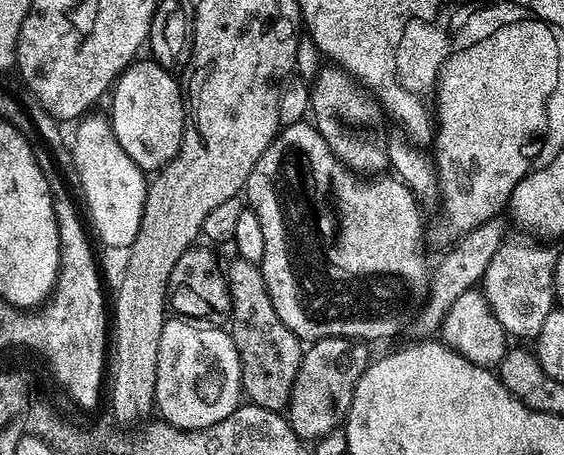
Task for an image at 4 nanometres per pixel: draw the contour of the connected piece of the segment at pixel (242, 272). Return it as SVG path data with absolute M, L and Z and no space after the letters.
M234 258L226 266L224 276L231 297L232 320L228 323L228 331L241 358L243 393L251 403L283 411L289 405L291 387L299 373L303 343L280 321L259 265Z

